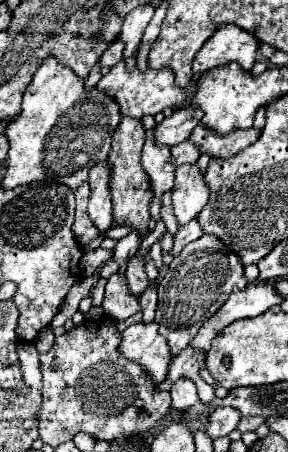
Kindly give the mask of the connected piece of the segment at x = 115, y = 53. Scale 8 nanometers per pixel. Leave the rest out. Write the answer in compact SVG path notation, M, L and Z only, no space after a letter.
M115 40L111 46L109 46L109 50L99 58L99 62L101 62L101 66L115 66L121 58L123 58L123 48L125 48L125 44L121 44L121 40Z

